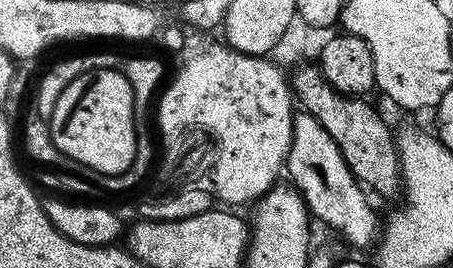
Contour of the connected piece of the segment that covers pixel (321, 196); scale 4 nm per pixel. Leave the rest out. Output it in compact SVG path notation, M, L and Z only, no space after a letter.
M304 112L294 113L291 144L285 157L284 169L289 170L288 181L300 194L314 219L326 222L331 229L342 234L353 246L372 247L379 238L379 218L369 203L370 195L349 171L335 140L327 136L327 128Z

